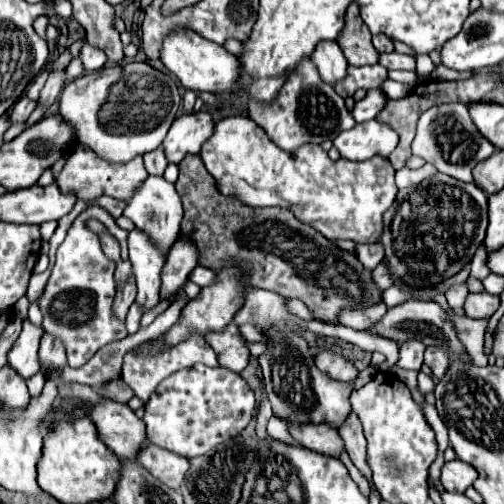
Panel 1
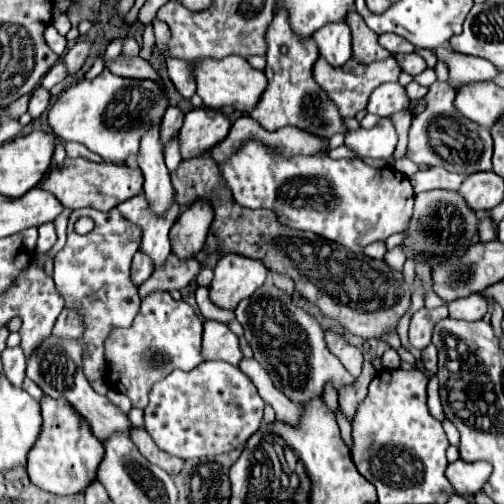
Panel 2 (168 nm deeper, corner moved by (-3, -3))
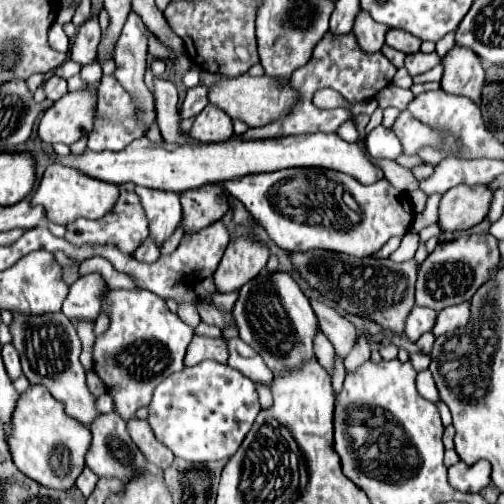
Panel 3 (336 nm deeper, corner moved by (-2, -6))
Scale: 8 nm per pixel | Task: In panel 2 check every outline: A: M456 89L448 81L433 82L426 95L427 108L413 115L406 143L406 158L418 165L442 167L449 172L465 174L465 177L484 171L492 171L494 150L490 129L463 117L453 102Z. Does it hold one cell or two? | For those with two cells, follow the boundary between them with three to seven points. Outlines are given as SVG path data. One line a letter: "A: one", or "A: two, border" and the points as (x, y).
A: one

